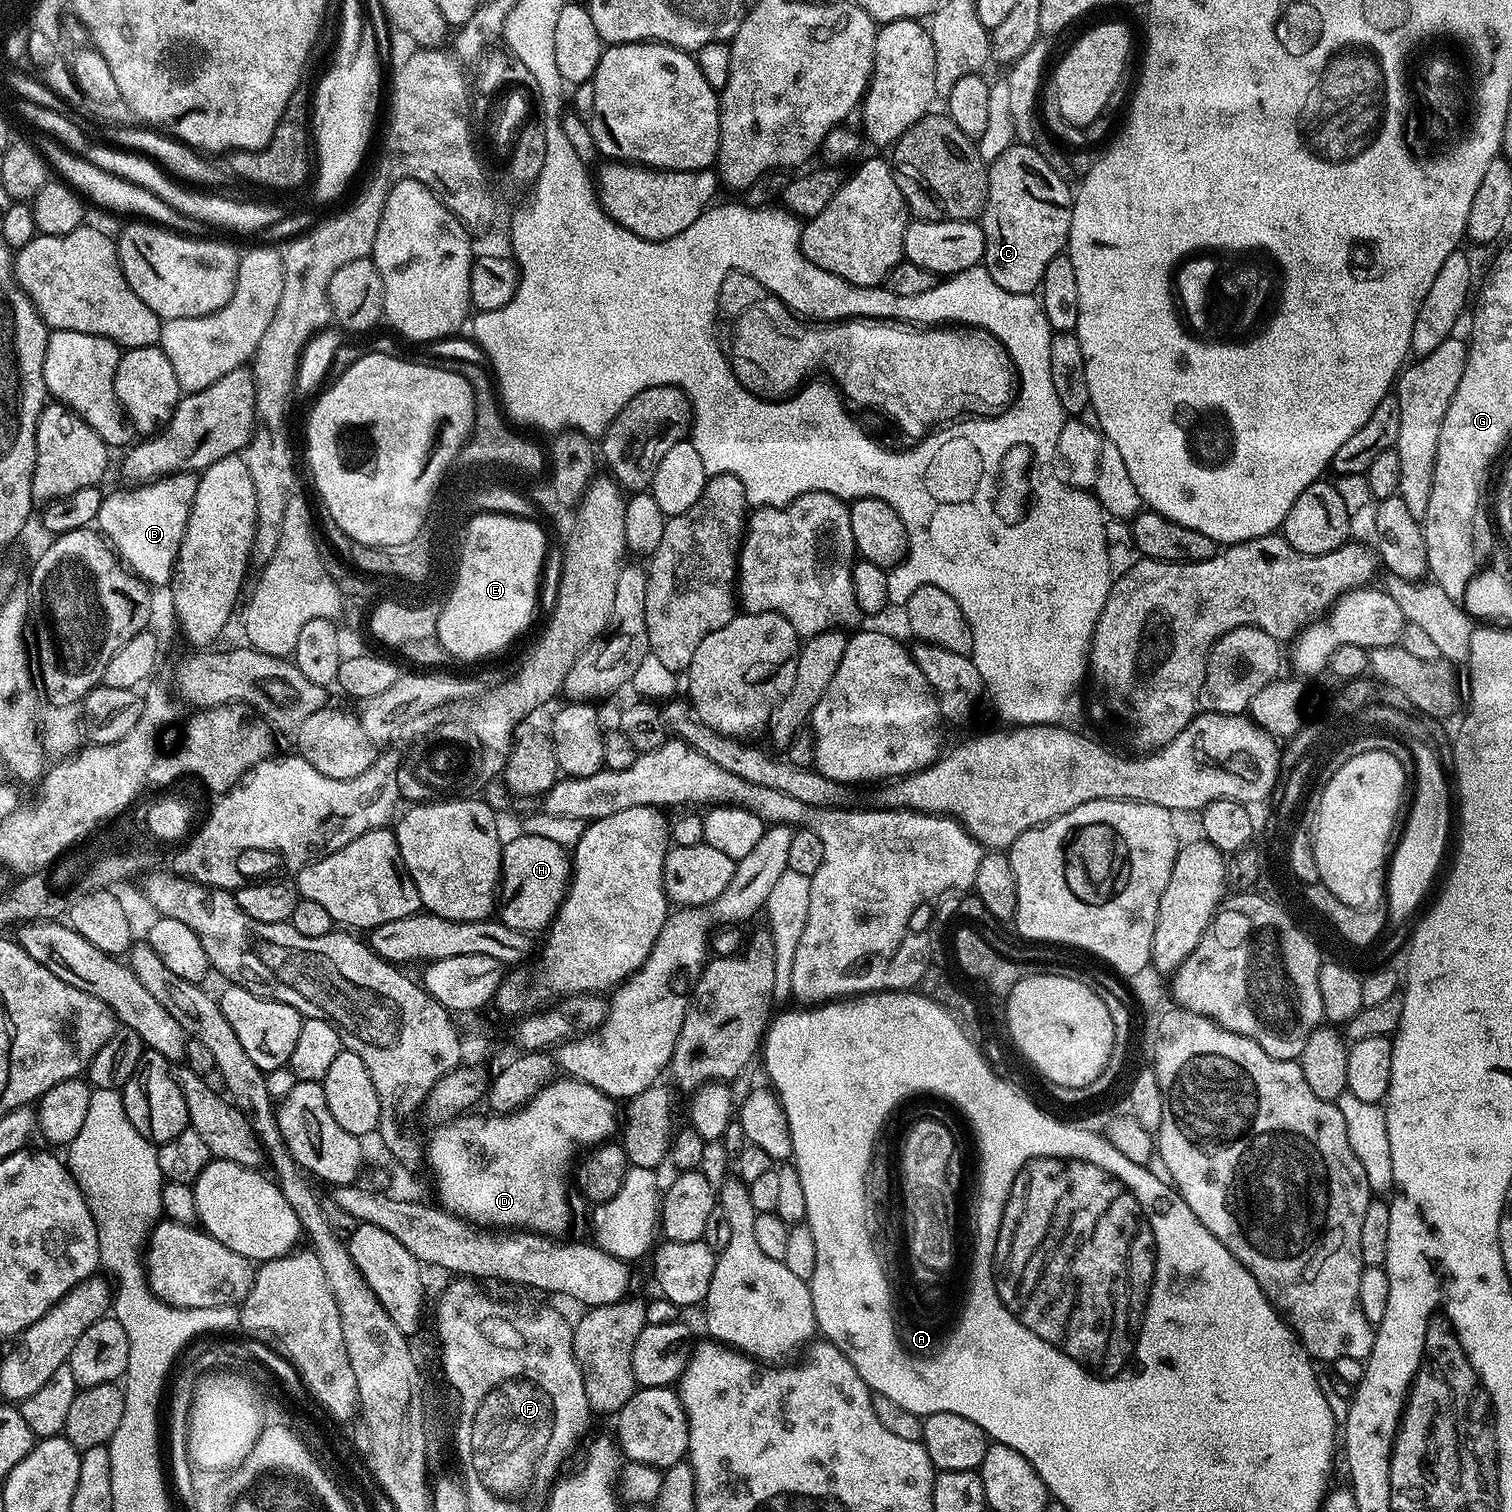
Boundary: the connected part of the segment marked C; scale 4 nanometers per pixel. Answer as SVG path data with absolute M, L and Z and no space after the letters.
M1016 142L1011 148L995 157L987 165L988 197L982 213L984 230L984 259L982 266L1002 286L1002 290L1010 290L1014 294L1027 296L1035 293L1042 282L1042 274L1046 274L1046 266L1050 261L1067 249L1070 222L1072 221L1073 189L1068 189L1069 181L1063 176L1054 174L1042 158L1042 154L1031 143Z

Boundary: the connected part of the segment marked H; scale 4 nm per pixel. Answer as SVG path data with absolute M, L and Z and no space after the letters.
M517 835L512 841L504 844L502 896L508 901L505 904L503 901L498 919L500 923L519 932L543 933L555 920L570 891L574 864L570 859L569 849L558 842L544 837Z

